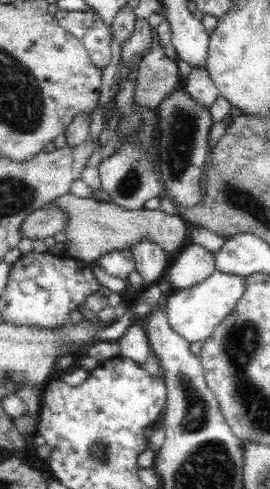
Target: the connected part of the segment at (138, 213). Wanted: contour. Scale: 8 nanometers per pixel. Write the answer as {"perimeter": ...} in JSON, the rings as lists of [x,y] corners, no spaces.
{"perimeter":[[[72,193],[62,195],[52,203],[67,214],[66,236],[68,250],[64,254],[90,263],[111,252],[131,250],[143,239],[157,243],[167,256],[177,256],[184,247],[184,240],[190,234],[190,225],[178,214],[170,215],[161,209],[126,210],[116,203],[92,198],[78,198]]]}

